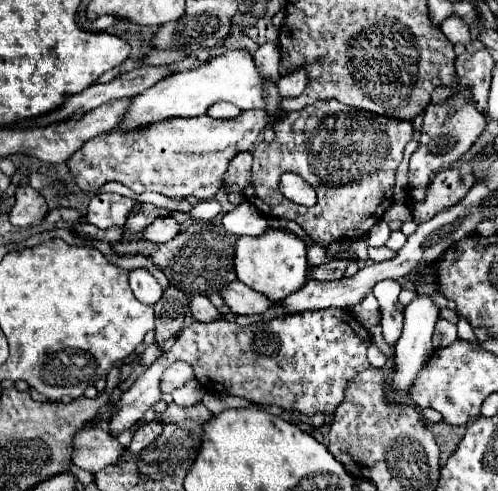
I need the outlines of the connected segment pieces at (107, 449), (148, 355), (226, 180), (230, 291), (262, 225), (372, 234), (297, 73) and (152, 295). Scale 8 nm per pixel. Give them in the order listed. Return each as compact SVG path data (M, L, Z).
M83 427L73 435L73 463L85 471L97 473L107 465L115 465L123 457L123 453L125 449L119 445L119 441L101 427Z
M155 345L153 347L147 347L145 351L143 351L143 355L141 355L141 359L139 359L139 365L143 365L143 367L149 367L151 363L155 363L157 359L159 359L159 355L161 355L163 351L161 349L157 349Z
M243 151L243 157L239 153L239 157L233 157L225 175L223 175L223 189L225 193L231 193L231 191L243 191L249 183L249 177L251 177L251 153L249 151Z
M233 281L219 291L223 303L231 309L233 315L259 315L271 307L269 299L247 289L243 283Z
M249 201L237 205L233 211L225 213L223 217L223 227L233 233L233 235L251 235L251 237L259 237L263 235L263 231L269 229L267 219L261 215L261 211L251 205Z
M377 221L377 223L371 227L371 231L365 235L365 243L367 243L369 247L381 247L381 245L385 245L385 241L389 239L389 235L391 235L389 225L387 225L385 221Z
M303 67L295 69L287 77L281 77L279 83L277 83L277 87L279 87L283 97L299 97L303 93L305 85L307 85L307 75L305 75Z
M131 269L129 271L129 283L131 283L135 297L145 305L155 305L163 295L161 285L157 283L157 279L147 269Z

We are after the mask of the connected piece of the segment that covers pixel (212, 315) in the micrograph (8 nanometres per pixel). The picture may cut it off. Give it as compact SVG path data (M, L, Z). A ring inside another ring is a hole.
M193 295L189 299L189 311L191 315L201 321L201 323L209 323L209 321L215 321L219 319L219 311L217 307L205 297L205 295Z

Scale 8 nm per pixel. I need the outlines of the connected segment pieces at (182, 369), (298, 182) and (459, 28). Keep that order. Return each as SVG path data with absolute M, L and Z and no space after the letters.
M177 361L173 363L171 367L165 369L165 373L161 375L161 391L163 393L171 393L173 389L181 387L185 381L193 379L193 371L191 371L191 365L189 363L183 363L183 361Z
M284 173L279 189L285 198L299 205L311 207L317 203L315 190L299 175Z
M455 15L447 17L439 27L441 27L441 31L445 33L445 37L447 37L453 45L455 45L455 43L467 45L467 43L471 41L471 33L469 33L467 23L463 23L463 19L459 19L459 17L455 17Z

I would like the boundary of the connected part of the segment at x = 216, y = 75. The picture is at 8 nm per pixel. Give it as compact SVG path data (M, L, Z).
M231 49L223 55L211 59L209 63L201 63L189 71L175 73L153 87L145 89L143 93L135 95L123 113L119 129L135 131L149 127L157 121L173 119L173 117L199 117L207 111L211 103L229 101L239 109L257 109L263 107L263 79L257 73L253 57L245 49Z

